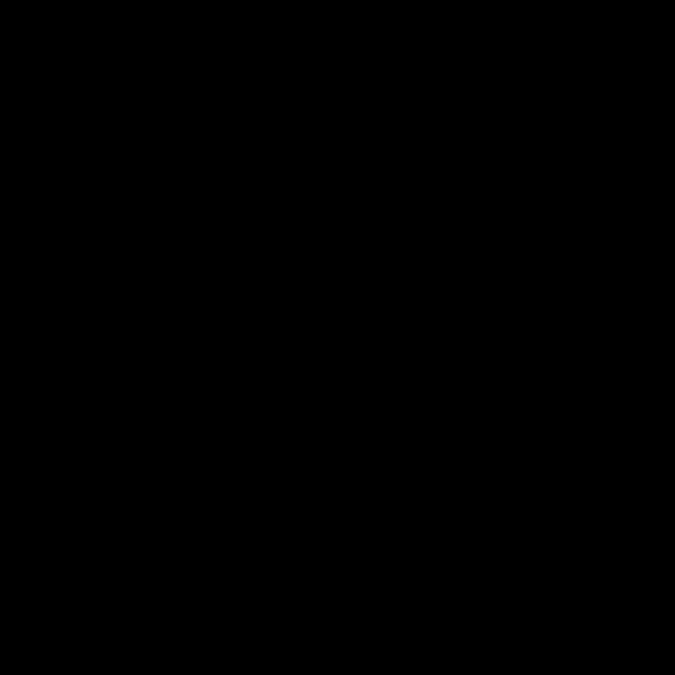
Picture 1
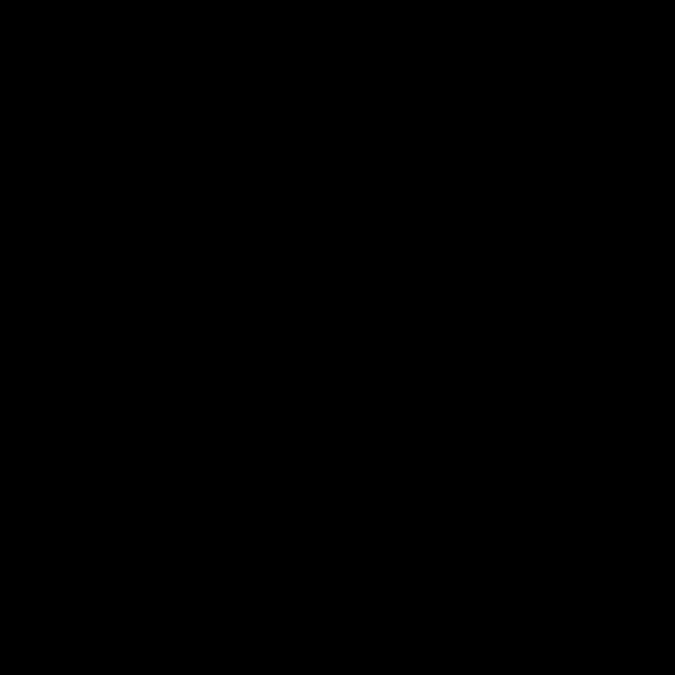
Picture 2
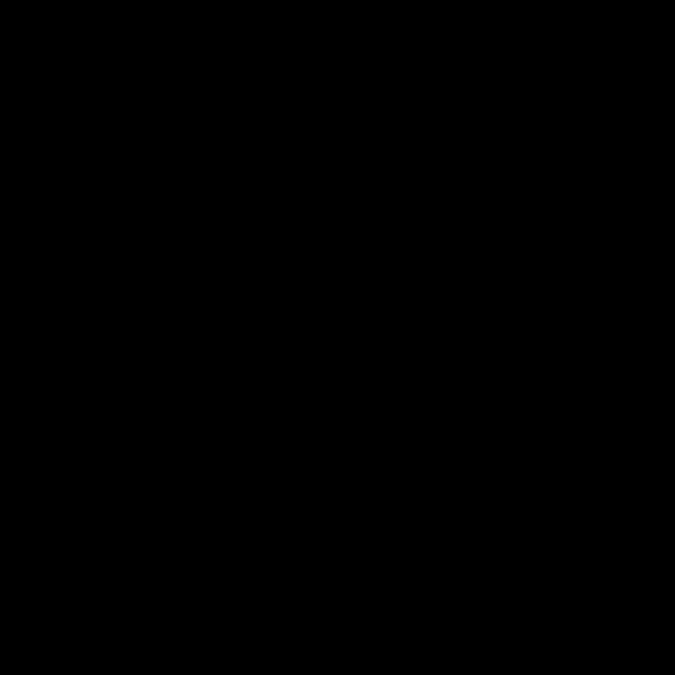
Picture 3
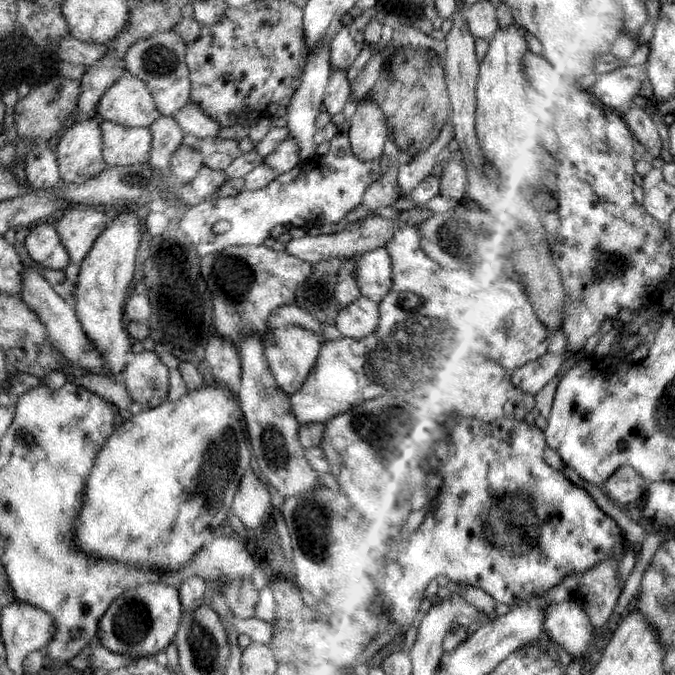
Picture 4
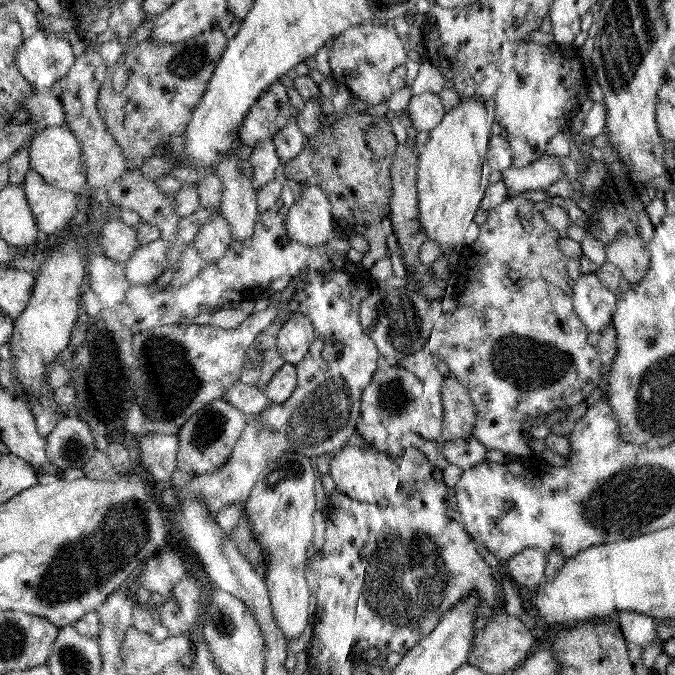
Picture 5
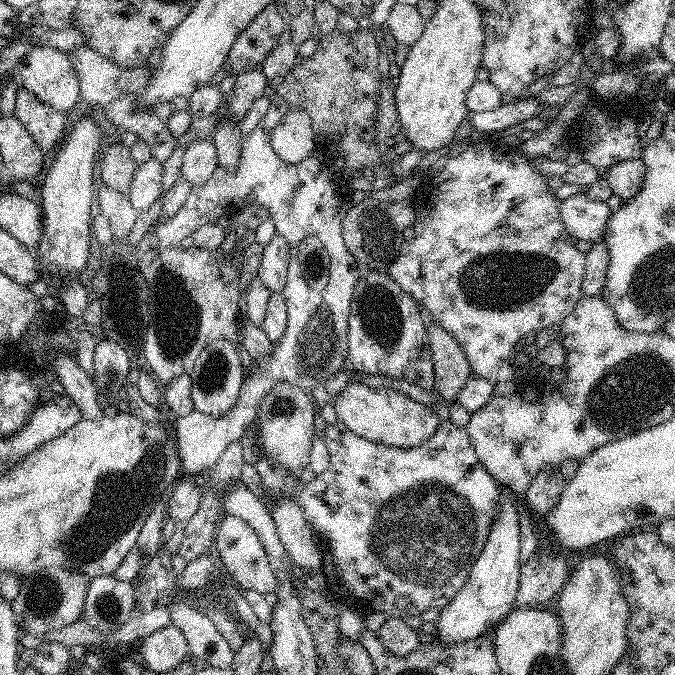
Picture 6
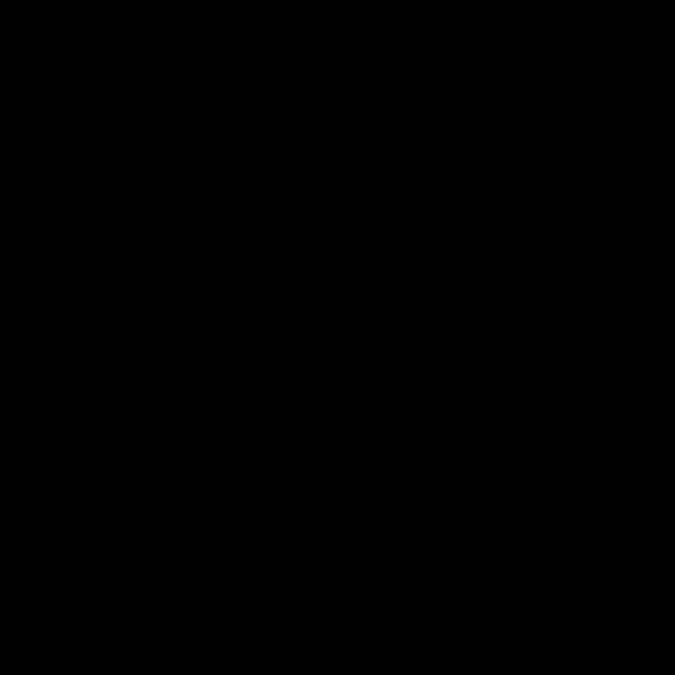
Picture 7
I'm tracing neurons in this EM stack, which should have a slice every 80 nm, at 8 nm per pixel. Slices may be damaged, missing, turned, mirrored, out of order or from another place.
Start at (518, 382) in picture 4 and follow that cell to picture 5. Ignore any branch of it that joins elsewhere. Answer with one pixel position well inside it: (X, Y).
(466, 452)

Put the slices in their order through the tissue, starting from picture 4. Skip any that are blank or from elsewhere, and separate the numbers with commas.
4, 5, 6

